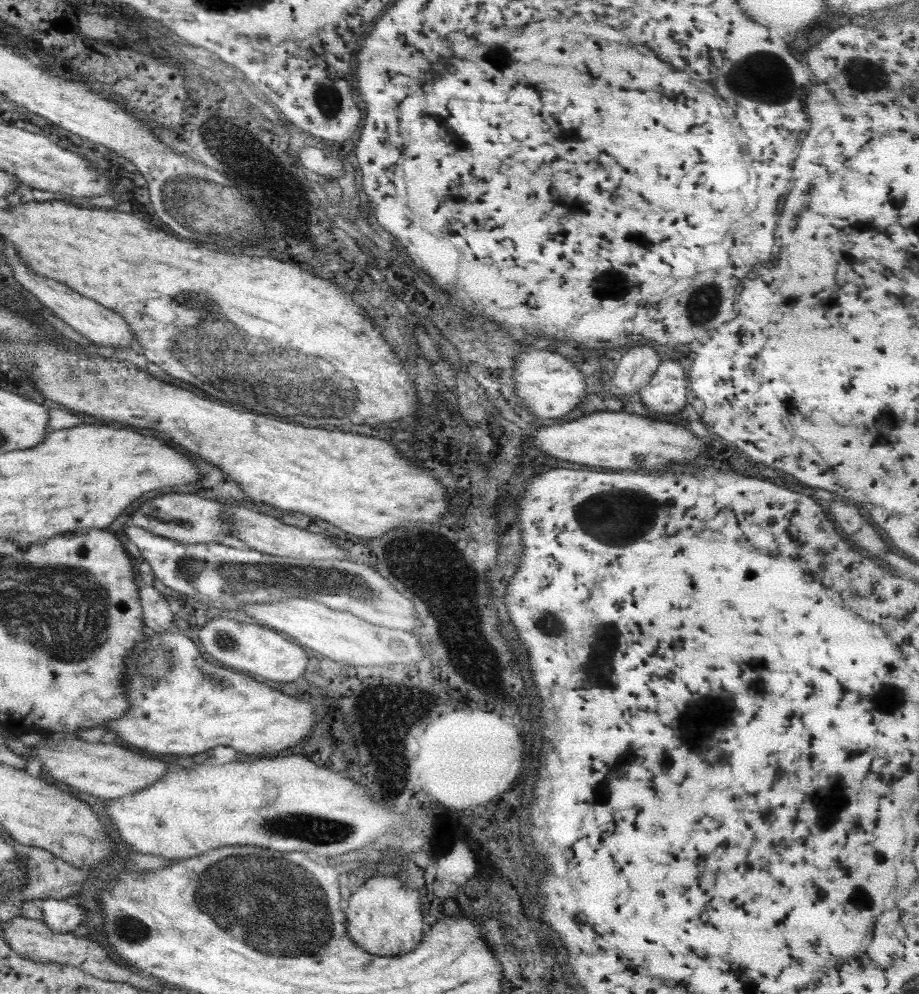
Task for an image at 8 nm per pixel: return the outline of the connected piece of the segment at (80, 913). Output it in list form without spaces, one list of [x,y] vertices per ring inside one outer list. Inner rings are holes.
[[[52,898],[42,901],[42,922],[57,933],[72,933],[86,920],[86,910],[65,900]]]

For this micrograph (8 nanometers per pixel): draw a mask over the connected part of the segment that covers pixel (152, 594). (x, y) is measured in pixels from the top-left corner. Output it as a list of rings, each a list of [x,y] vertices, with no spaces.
[[[140,584],[139,599],[142,605],[143,622],[154,632],[166,632],[174,620],[168,601],[152,585]]]

